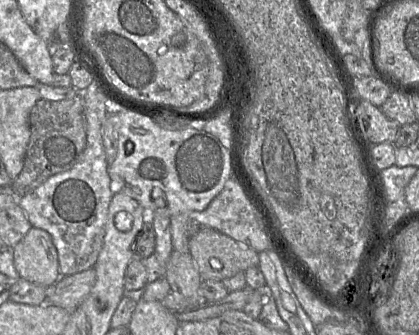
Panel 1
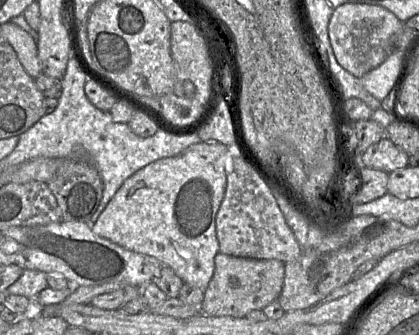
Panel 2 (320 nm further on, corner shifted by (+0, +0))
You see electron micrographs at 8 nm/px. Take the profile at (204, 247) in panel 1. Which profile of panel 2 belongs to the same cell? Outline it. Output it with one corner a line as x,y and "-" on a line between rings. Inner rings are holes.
219,251
214,263
214,273
201,303
201,313
205,315
245,317
252,310
263,310
281,293
285,264
280,260
235,257

